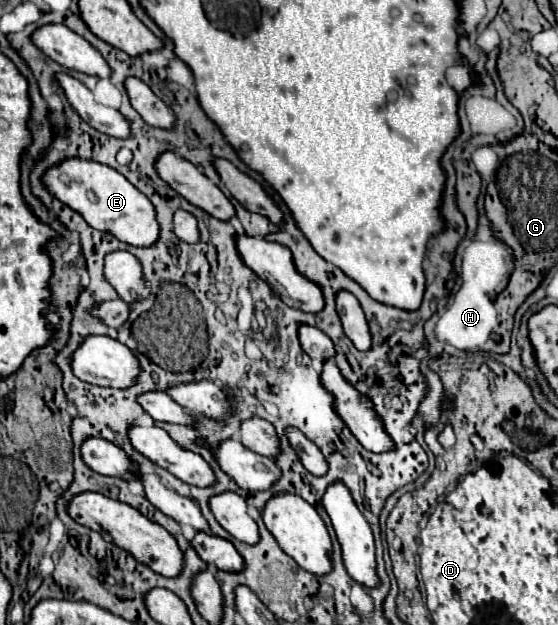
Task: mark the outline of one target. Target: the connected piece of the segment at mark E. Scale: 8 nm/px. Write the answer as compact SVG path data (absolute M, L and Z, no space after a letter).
M77 156L65 158L59 164L47 168L41 176L41 182L57 200L79 212L91 228L109 232L125 244L151 246L159 236L155 210L149 198L111 166L99 164L95 160L83 160Z

